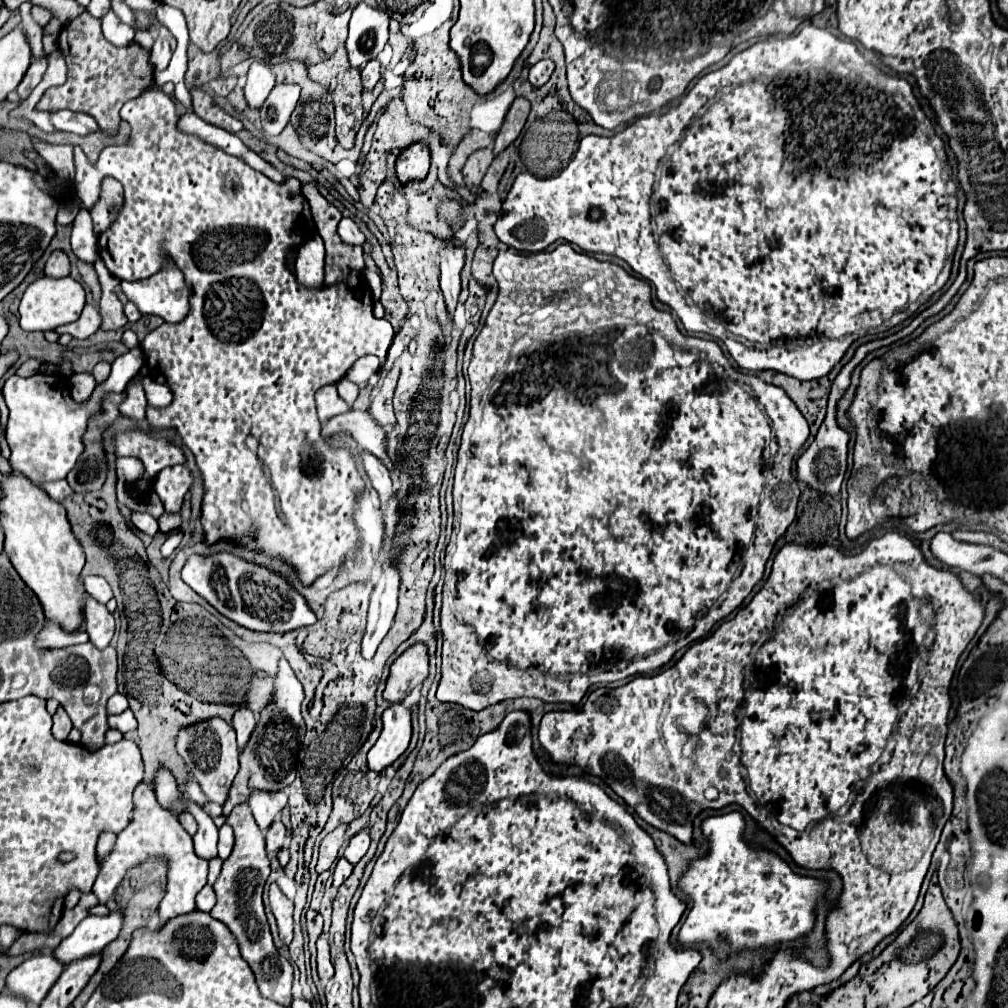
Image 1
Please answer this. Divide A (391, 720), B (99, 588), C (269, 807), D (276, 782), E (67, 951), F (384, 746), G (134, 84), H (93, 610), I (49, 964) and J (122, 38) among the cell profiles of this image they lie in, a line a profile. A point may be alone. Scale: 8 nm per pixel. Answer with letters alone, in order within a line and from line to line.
A F
B
C
D
E
G
H
I
J

